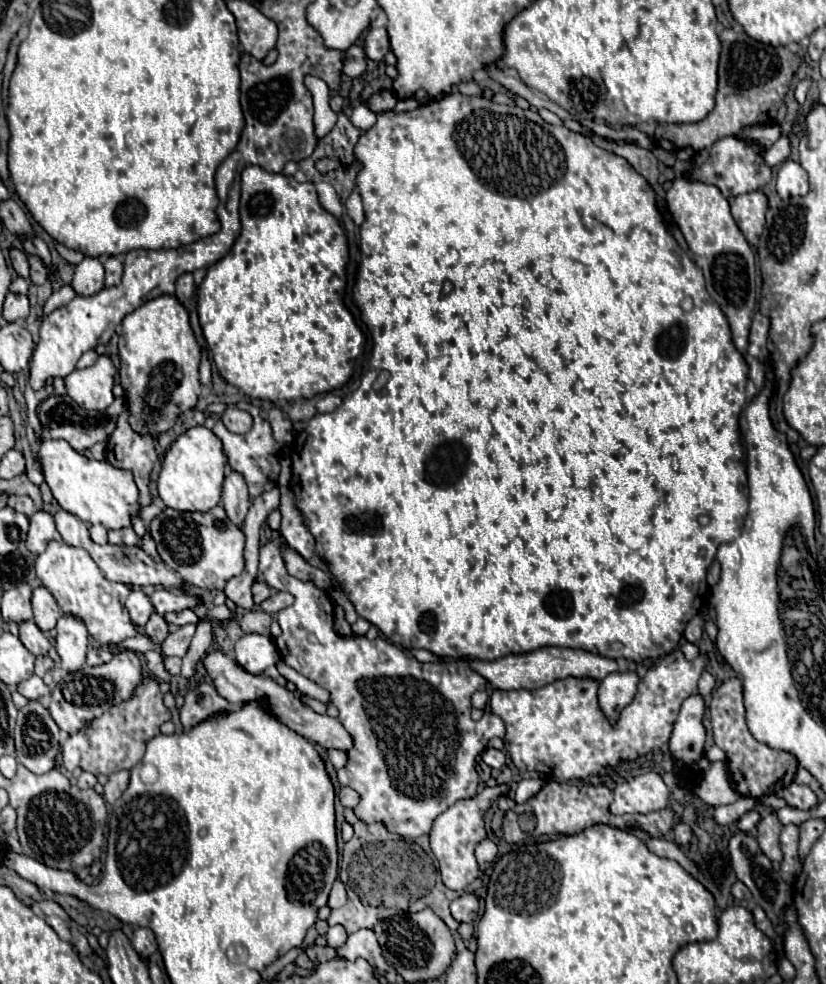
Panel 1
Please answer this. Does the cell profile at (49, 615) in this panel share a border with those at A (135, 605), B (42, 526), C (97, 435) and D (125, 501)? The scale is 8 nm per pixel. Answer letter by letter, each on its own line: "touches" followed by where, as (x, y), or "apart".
A: apart
B: apart
C: apart
D: apart

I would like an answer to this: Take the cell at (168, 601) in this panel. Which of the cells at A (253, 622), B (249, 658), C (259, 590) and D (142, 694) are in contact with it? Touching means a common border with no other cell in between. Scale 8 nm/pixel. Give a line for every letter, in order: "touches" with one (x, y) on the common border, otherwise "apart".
A: apart
B: apart
C: apart
D: apart

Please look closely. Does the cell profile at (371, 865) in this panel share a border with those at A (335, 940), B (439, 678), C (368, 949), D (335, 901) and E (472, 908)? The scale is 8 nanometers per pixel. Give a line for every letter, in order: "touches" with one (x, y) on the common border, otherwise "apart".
A: touches (341, 926)
B: touches (386, 829)
C: touches (359, 929)
D: touches (346, 900)
E: touches (449, 909)

